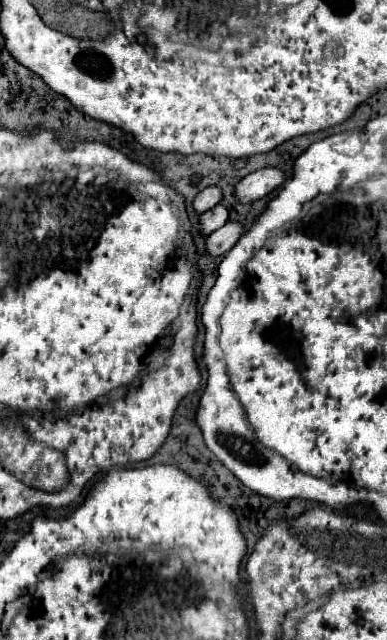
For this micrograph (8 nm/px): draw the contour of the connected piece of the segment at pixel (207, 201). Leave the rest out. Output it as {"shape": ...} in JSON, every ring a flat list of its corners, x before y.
{"shape":[[209,185,207,189,203,189,197,197,195,197,195,211,197,213,205,213,207,209,211,209,211,207,215,207,219,201,221,201,221,197,223,197,223,191,221,191,221,187,217,187,217,185]]}

